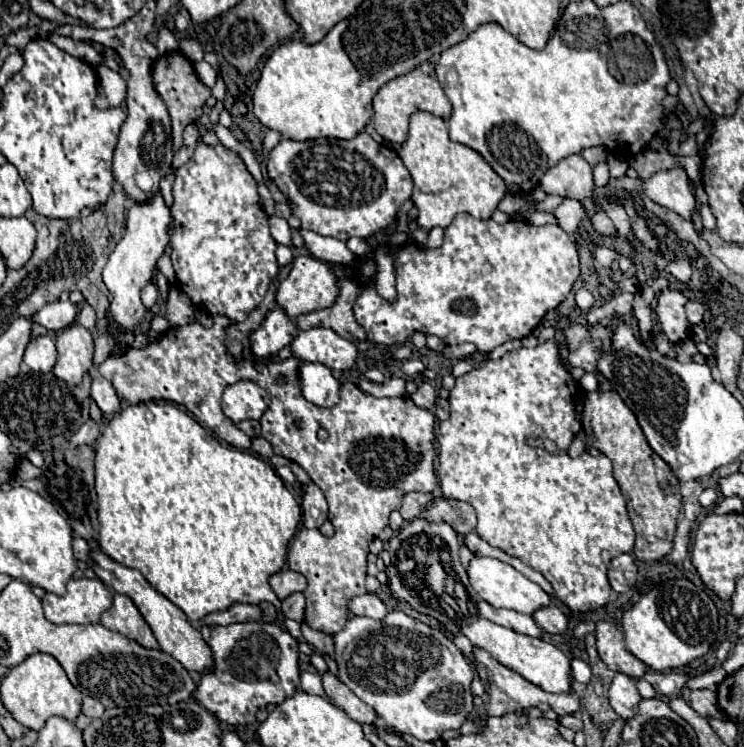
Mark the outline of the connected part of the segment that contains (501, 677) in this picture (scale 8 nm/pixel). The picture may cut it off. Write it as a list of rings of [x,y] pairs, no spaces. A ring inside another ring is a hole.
[[[473,645],[473,657],[471,657],[471,663],[475,667],[481,667],[487,671],[487,689],[489,689],[489,701],[487,701],[487,709],[485,713],[491,715],[491,717],[501,717],[501,715],[509,715],[509,713],[517,713],[517,711],[525,711],[529,713],[531,707],[539,707],[541,711],[547,711],[549,707],[559,715],[569,715],[569,713],[575,713],[579,709],[579,697],[575,691],[569,691],[569,693],[547,693],[543,691],[541,687],[529,683],[527,679],[523,679],[519,673],[511,671],[509,667],[501,665],[499,661],[495,661],[485,649],[481,647],[475,647]]]

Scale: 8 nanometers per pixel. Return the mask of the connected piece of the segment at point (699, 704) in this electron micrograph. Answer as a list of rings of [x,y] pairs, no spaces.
[[[707,689],[692,690],[689,695],[689,703],[699,715],[705,715],[705,717],[715,715],[719,711],[716,692]]]

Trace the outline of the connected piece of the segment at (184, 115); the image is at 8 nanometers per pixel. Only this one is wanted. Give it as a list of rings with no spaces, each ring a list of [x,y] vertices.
[[[179,51],[163,55],[163,57],[159,57],[155,61],[155,65],[153,65],[153,83],[155,83],[155,89],[159,91],[159,95],[163,97],[163,101],[167,103],[167,109],[169,109],[169,115],[171,115],[171,123],[173,123],[173,147],[179,149],[181,143],[183,143],[183,137],[181,137],[183,129],[189,123],[195,123],[203,115],[201,107],[203,107],[205,99],[211,95],[211,89],[207,89],[199,81],[199,77],[195,75],[193,65]]]

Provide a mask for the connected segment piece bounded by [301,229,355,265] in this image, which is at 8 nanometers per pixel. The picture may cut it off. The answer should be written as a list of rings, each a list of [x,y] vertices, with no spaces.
[[[301,229],[301,237],[305,241],[305,247],[313,253],[313,257],[317,257],[321,261],[329,261],[335,265],[349,265],[355,261],[355,255],[339,239],[323,237],[323,235],[317,235],[307,229]]]

